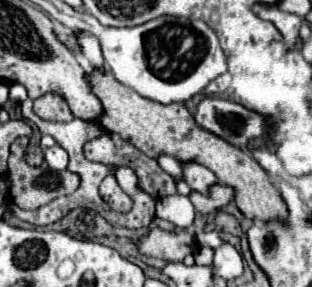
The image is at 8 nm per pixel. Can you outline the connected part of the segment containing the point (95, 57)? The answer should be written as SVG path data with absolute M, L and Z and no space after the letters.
M81 33L81 37L79 37L79 45L81 45L81 53L89 59L89 63L91 63L93 67L99 67L99 69L105 67L97 37L93 37L91 33Z

